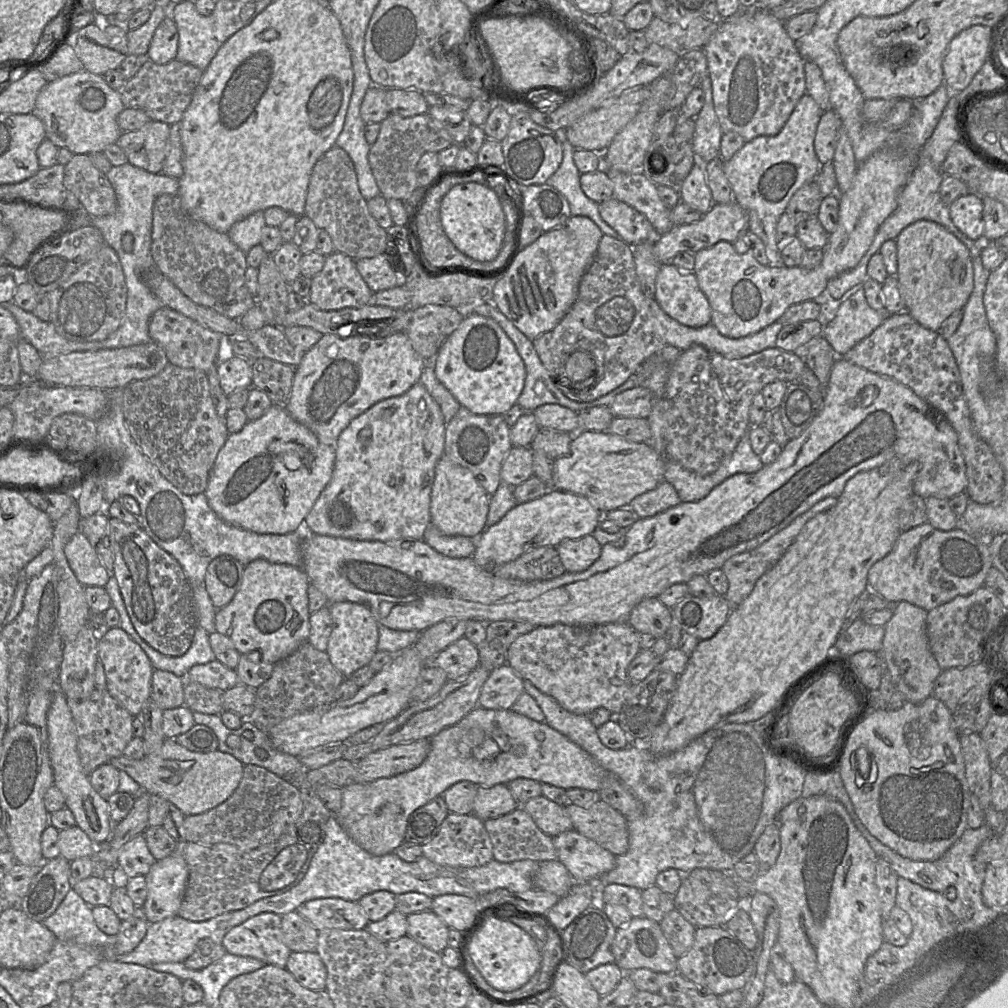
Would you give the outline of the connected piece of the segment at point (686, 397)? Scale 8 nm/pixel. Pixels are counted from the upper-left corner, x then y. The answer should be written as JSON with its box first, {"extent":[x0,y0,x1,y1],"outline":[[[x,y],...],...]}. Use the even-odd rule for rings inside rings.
{"extent":[647,345,807,476],"outline":[[[693,345],[680,353],[670,366],[661,397],[653,397],[653,407],[647,417],[654,450],[664,462],[675,461],[684,468],[705,476],[715,472],[730,458],[742,437],[750,429],[750,407],[753,398],[763,388],[776,381],[797,382],[807,365],[800,352],[786,352],[777,347],[765,349],[744,358],[729,358]]]}

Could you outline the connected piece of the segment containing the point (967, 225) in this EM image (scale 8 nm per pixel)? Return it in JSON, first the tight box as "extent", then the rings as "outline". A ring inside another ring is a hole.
{"extent":[950,193,984,242],"outline":[[[966,193],[950,206],[950,217],[954,225],[969,239],[983,242],[984,219],[982,197],[976,193]]]}

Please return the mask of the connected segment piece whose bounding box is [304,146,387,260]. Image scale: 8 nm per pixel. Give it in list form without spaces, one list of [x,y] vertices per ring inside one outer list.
[[[337,146],[332,147],[327,152],[325,152],[320,159],[316,162],[312,169],[312,173],[310,176],[310,182],[308,185],[308,191],[306,196],[306,203],[305,203],[305,213],[304,215],[308,216],[313,223],[317,226],[320,230],[325,230],[328,232],[329,236],[331,237],[333,246],[335,251],[341,252],[343,254],[346,254],[353,260],[359,260],[363,258],[373,258],[380,254],[384,254],[387,248],[387,229],[383,229],[379,224],[376,222],[376,220],[373,218],[373,216],[370,214],[367,201],[365,198],[361,195],[361,192],[359,190],[358,182],[357,182],[357,175],[355,171],[354,164],[350,158],[350,156],[347,154],[346,151],[344,151],[342,148],[339,148]]]

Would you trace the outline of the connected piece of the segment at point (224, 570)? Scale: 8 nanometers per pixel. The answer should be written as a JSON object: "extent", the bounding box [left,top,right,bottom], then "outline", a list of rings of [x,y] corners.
{"extent":[203,555,244,609],"outline":[[[229,555],[217,556],[209,563],[203,583],[216,609],[233,599],[241,585],[244,567]]]}

